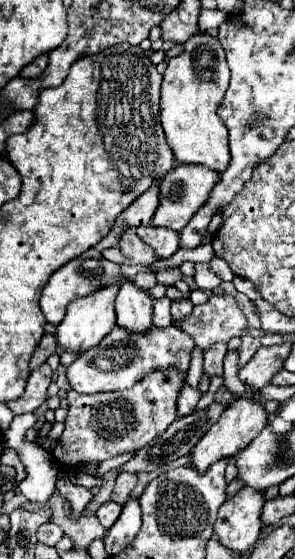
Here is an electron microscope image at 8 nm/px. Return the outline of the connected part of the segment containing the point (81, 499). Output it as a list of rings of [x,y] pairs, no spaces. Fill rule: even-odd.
[[[66,477],[57,479],[56,488],[63,498],[70,501],[73,507],[74,519],[79,517],[81,512],[93,498],[93,495],[87,488],[73,485]]]

